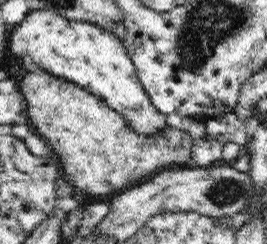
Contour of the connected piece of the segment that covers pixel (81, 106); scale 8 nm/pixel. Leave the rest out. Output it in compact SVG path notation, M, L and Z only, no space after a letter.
M39 68L37 71L26 71L18 79L17 84L26 100L28 123L46 143L49 150L56 155L66 173L66 179L77 191L84 191L92 196L106 196L114 191L126 189L131 182L132 185L136 185L139 180L148 179L159 171L164 171L168 165L187 163L190 167L195 166L191 158L192 142L185 133L171 128L162 137L144 139L141 135L133 133L116 111L110 110L108 105L100 102L100 99L91 95L76 82L68 81L60 75L53 75L46 69Z

